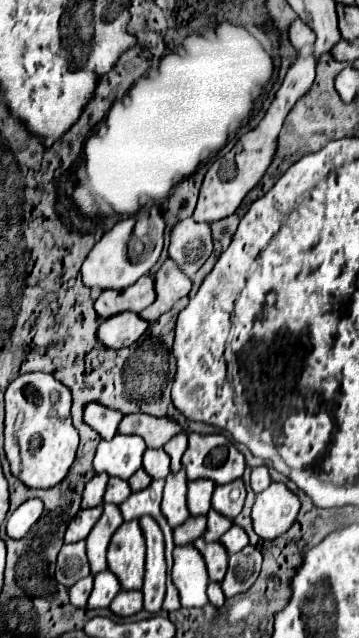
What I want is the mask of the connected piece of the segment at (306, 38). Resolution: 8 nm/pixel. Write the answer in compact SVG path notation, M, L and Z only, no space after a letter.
M296 20L292 26L290 26L290 42L300 50L308 50L312 48L314 44L314 32L302 22L302 20Z

